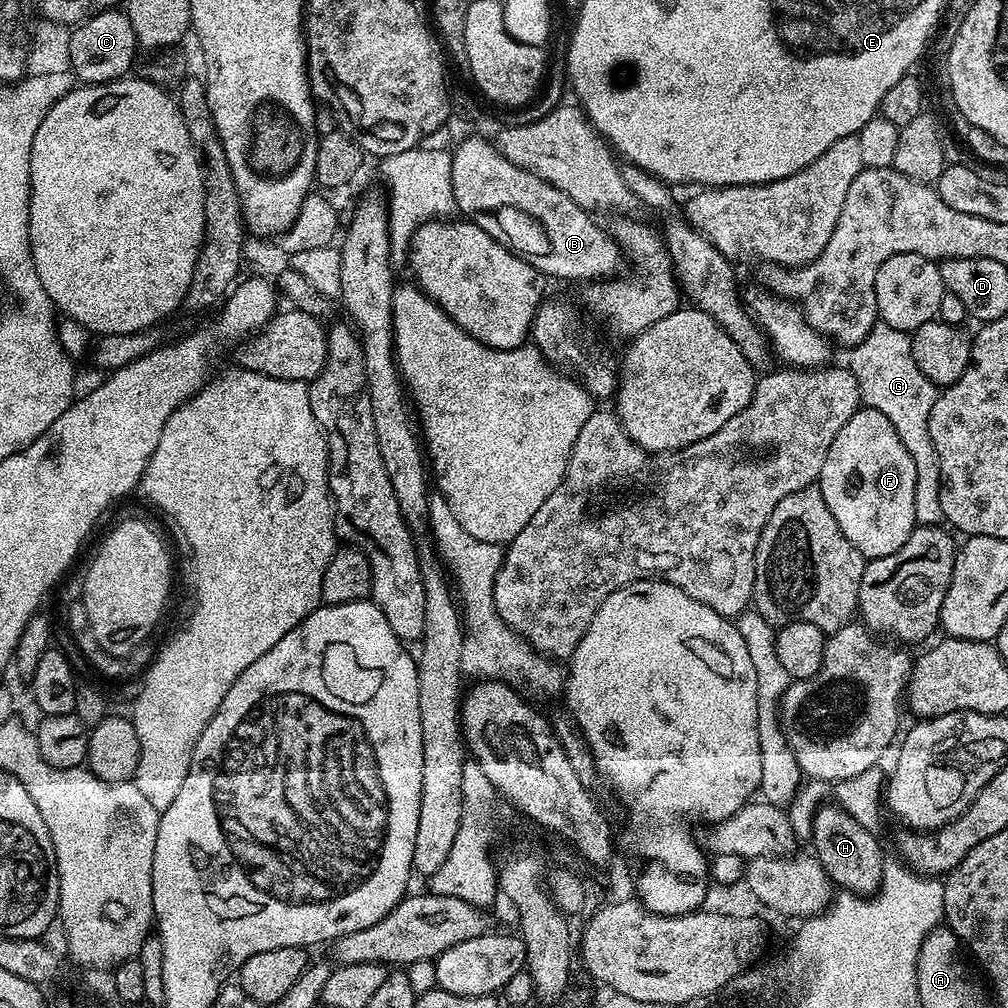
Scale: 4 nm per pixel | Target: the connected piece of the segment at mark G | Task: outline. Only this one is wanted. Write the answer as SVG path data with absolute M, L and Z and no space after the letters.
M877 322L870 334L866 334L864 341L851 349L850 356L852 373L860 379L863 407L886 414L898 438L902 438L902 446L906 446L910 458L914 458L914 510L917 525L939 525L944 520L940 497L940 467L934 442L930 438L930 414L934 410L938 388L930 382L930 378L926 378L926 374L922 374L922 370L918 370L918 362L914 362L912 353L911 335L892 328L889 324Z

